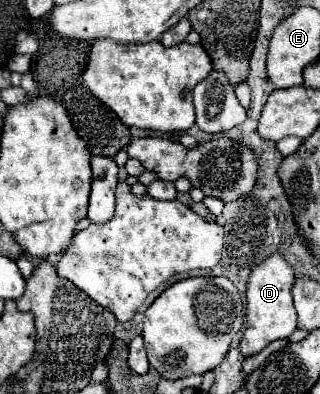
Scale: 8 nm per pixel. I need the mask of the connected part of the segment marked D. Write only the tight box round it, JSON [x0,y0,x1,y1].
[240,251,296,357]

